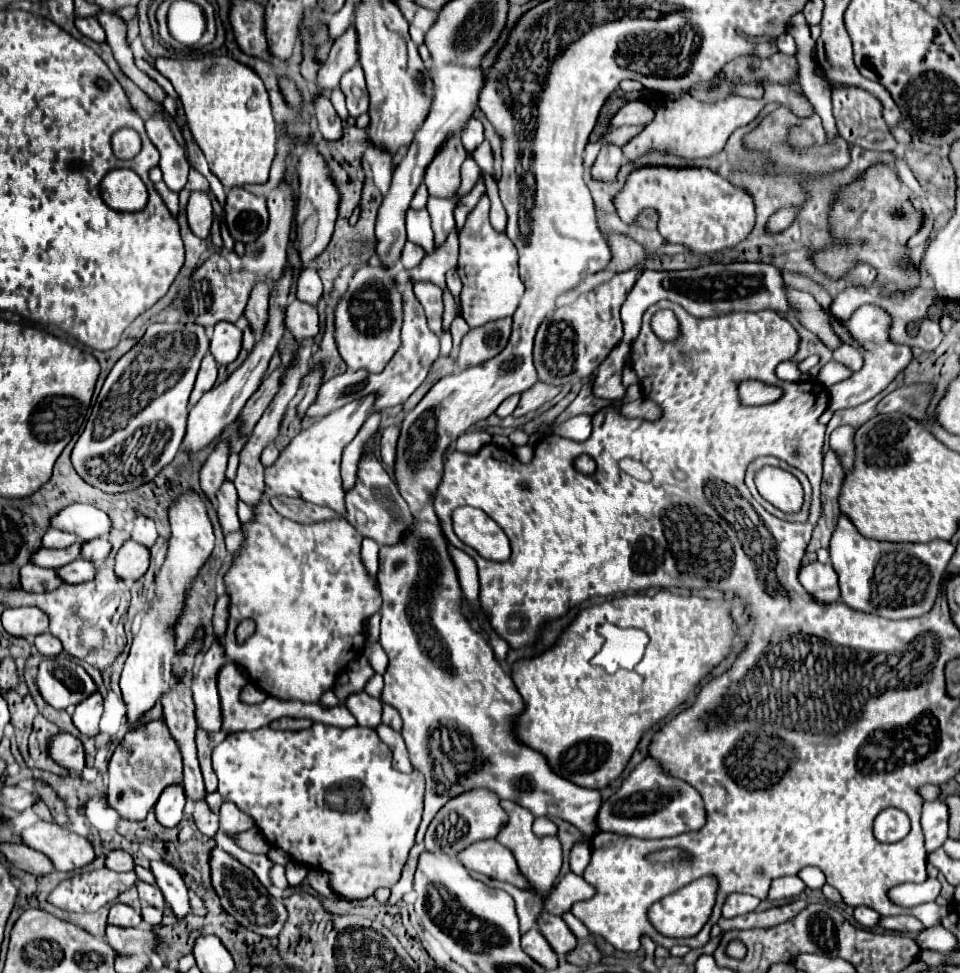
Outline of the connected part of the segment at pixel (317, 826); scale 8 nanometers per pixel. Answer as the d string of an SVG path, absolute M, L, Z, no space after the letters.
M313 724L301 732L281 732L269 726L255 732L229 734L213 752L219 794L251 816L271 846L285 850L293 862L329 874L331 890L345 902L359 902L377 888L391 888L403 872L423 812L423 774L401 774L391 766L391 750L371 728L335 728Z

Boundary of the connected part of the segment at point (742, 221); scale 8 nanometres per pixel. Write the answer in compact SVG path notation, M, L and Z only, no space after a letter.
M693 166L693 168L647 168L633 172L627 178L625 190L615 198L615 206L619 212L619 218L625 224L633 224L635 216L639 210L657 210L659 212L659 234L671 242L671 244L681 244L687 246L689 252L695 254L713 254L725 248L733 248L739 242L743 242L749 232L755 226L755 210L751 196L739 190L737 186L729 184L725 178L713 174L709 168L703 166Z

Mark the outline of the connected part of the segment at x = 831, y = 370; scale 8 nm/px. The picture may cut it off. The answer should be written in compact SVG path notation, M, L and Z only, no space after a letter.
M827 362L827 364L823 364L821 370L817 372L815 380L817 380L819 384L823 384L825 388L829 388L829 386L833 386L833 384L837 384L837 382L849 378L849 376L851 376L851 372L849 372L845 366L841 366L841 364L837 364L837 362Z

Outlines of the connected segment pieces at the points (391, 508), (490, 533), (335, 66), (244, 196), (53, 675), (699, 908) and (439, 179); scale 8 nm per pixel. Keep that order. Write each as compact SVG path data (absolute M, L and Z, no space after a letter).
M363 448L359 468L357 468L357 480L355 480L355 486L347 490L345 506L347 506L345 516L355 526L355 530L359 530L363 536L373 538L381 546L399 542L403 532L413 524L409 506L397 492L393 478L385 472L381 462L375 458L375 454L369 448Z
M457 508L453 512L453 530L463 544L475 548L487 560L503 562L511 556L506 534L483 510Z
M349 26L345 30L345 34L341 34L333 48L331 48L331 54L325 62L325 66L319 70L317 74L317 84L321 86L323 92L327 90L333 90L335 86L339 86L339 80L341 76L351 70L355 64L359 62L359 54L357 54L357 34L355 34L355 28Z
M231 188L223 206L225 224L235 242L255 242L269 222L263 196L255 196L243 188Z
M45 658L39 664L37 688L43 700L57 708L73 708L97 690L91 676L69 658Z
M713 876L693 881L689 886L661 898L661 902L655 902L649 908L649 922L653 922L655 930L659 934L665 934L667 938L691 938L699 934L705 922L709 920L711 908L715 904L715 890L717 890L717 880Z
M449 138L441 150L437 150L437 158L429 164L429 170L425 170L423 182L429 188L429 194L439 198L453 198L461 180L459 180L459 168L465 162L467 152L461 144L461 138Z

